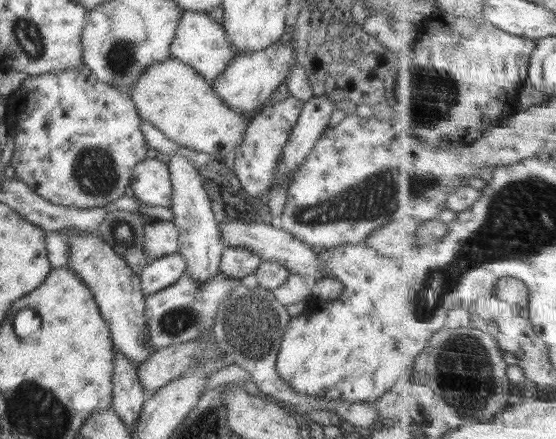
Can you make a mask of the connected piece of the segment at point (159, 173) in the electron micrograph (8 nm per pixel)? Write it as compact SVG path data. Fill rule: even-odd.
M143 159L133 167L130 185L140 202L151 206L172 205L172 178L167 163Z

